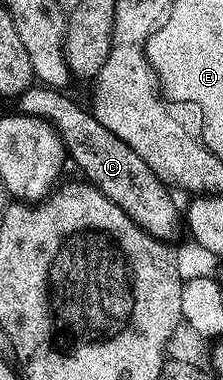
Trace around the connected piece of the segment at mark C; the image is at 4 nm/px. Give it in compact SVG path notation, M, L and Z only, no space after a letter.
M33 84L18 98L17 105L20 106L18 109L22 115L50 120L63 140L64 149L70 161L72 158L76 166L83 171L82 179L93 185L101 194L105 194L105 198L109 198L109 202L116 203L125 214L129 214L129 218L133 218L133 222L137 222L141 230L145 230L153 238L164 242L178 241L180 239L178 236L179 224L181 228L181 208L175 205L175 200L171 197L172 189L164 184L161 178L157 178L153 170L149 170L148 164L135 150L126 146L121 138L110 133L101 122L97 121L93 112L86 107L81 108L67 94L60 89L48 88L47 85Z

